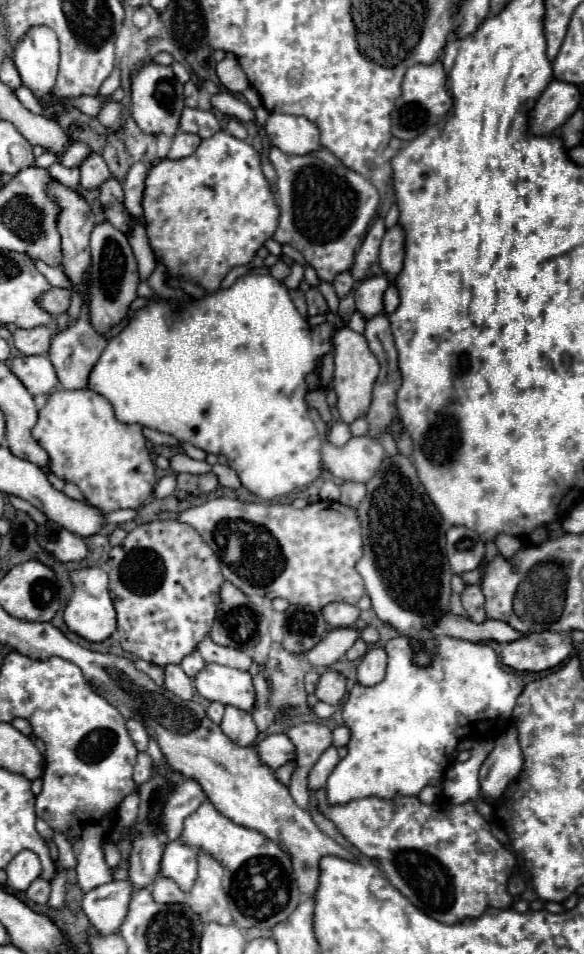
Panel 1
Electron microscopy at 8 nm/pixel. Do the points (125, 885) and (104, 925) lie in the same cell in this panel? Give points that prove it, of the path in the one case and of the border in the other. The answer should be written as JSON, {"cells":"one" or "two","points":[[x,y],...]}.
{"cells":"one","points":[[117,906]]}

